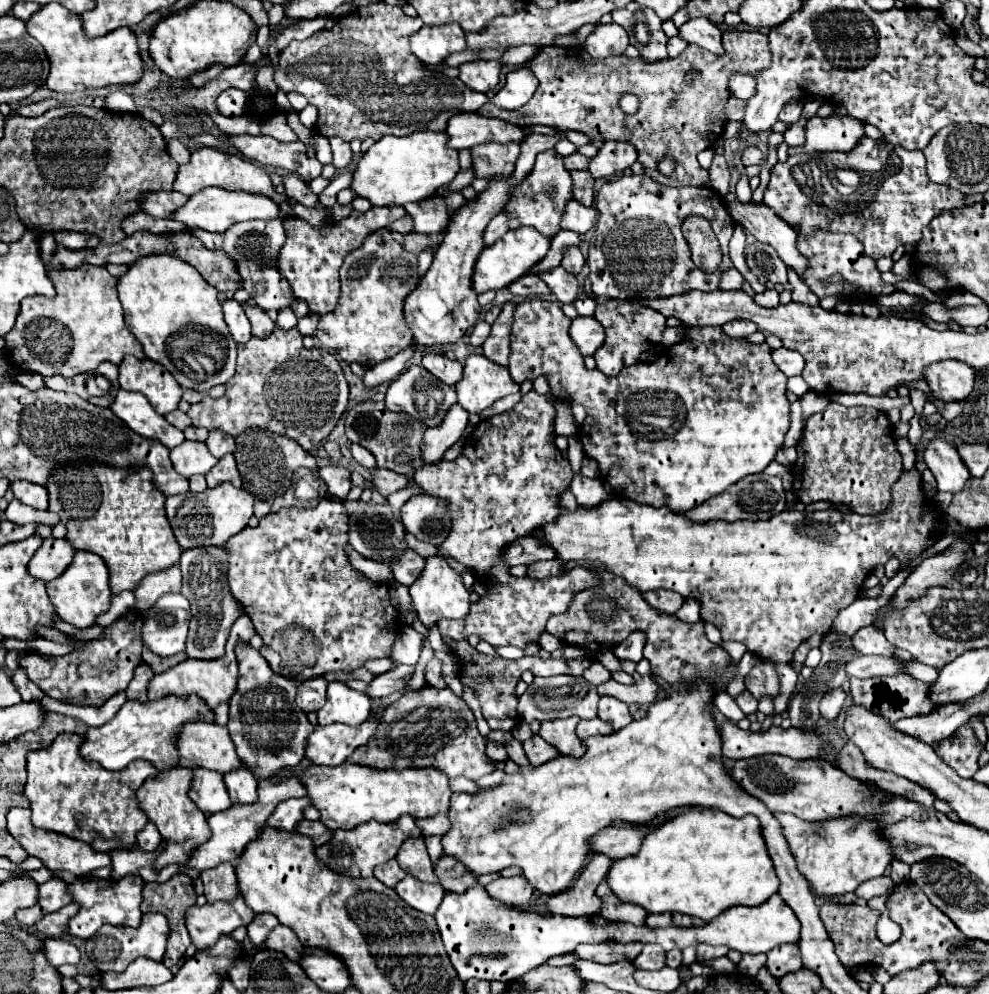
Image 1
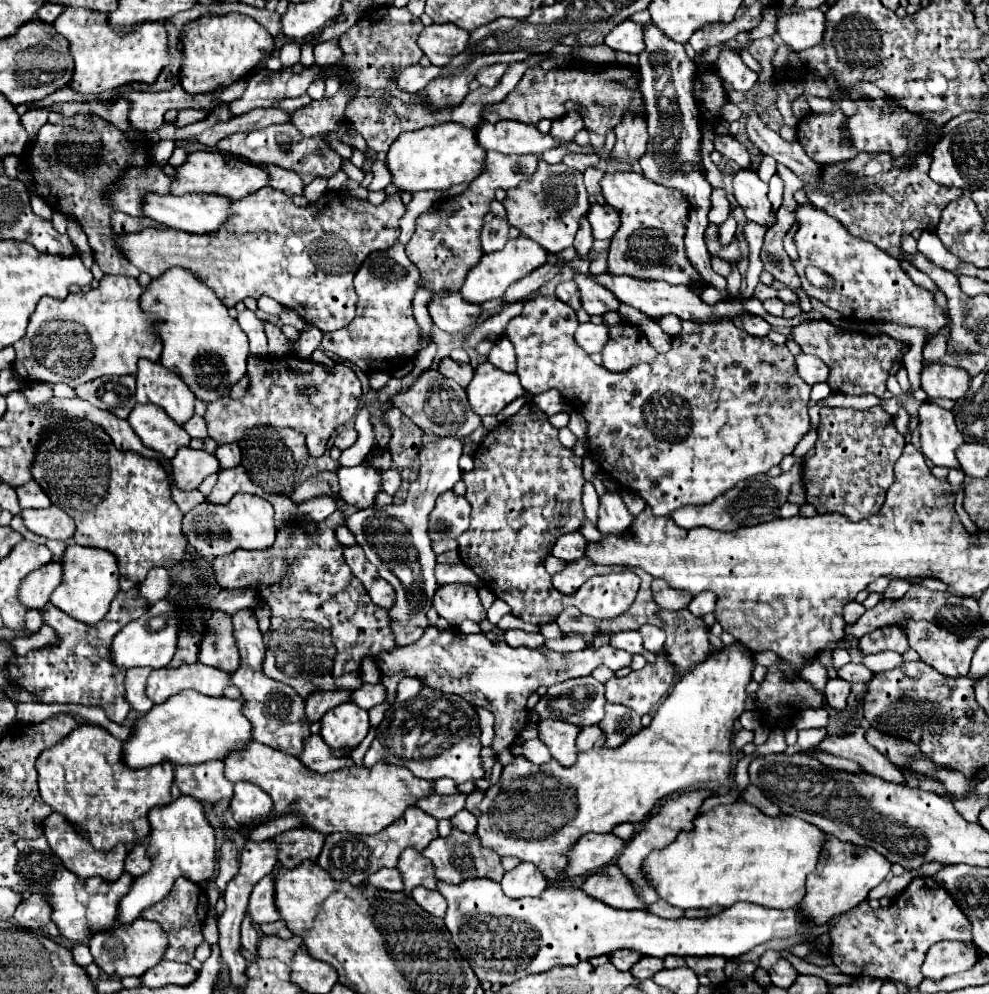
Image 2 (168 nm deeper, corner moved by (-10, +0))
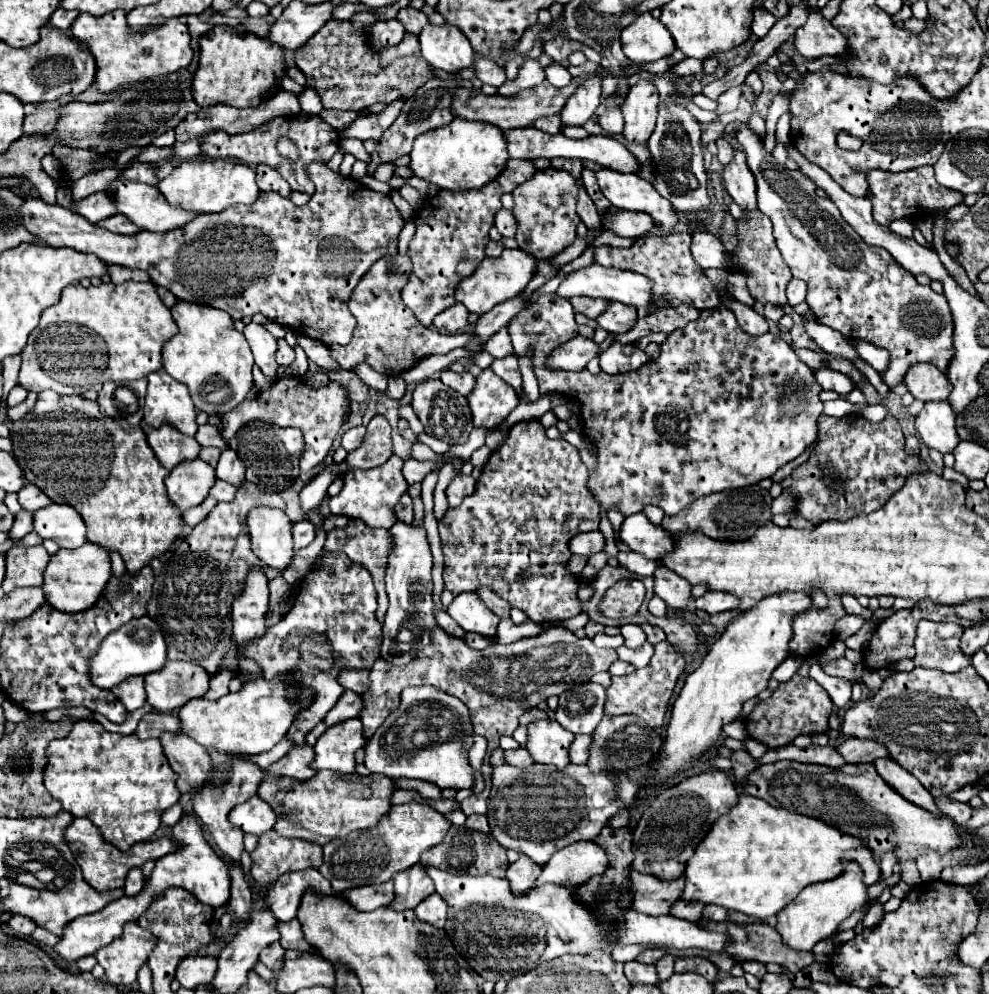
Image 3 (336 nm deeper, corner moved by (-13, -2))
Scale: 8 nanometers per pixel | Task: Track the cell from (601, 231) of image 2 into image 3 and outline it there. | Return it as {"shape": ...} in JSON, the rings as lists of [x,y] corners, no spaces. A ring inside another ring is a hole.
{"shape":[[[609,207],[607,211],[615,211],[615,215],[611,215],[611,223],[607,223],[607,231],[613,231],[619,237],[635,239],[655,227],[653,219],[641,211],[625,211],[617,207]]]}

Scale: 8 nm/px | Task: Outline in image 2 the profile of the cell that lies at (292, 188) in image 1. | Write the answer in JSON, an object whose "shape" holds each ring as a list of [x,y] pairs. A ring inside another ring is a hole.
{"shape":[[[268,165],[266,171],[268,171],[268,177],[270,177],[268,185],[270,185],[272,189],[278,189],[278,191],[290,195],[290,197],[292,197],[292,195],[302,195],[304,185],[302,185],[300,177],[296,177],[296,173],[286,171],[286,169],[282,169],[282,167],[276,167],[276,165]]]}

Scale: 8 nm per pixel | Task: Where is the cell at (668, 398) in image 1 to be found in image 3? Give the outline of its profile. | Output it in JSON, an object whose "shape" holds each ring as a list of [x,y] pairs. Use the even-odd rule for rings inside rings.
{"shape":[[[541,295],[537,299],[537,303],[525,307],[519,315],[515,315],[515,319],[511,319],[511,323],[507,325],[509,335],[513,339],[513,349],[517,357],[523,357],[527,353],[531,353],[531,361],[533,361],[533,371],[535,377],[539,381],[539,391],[541,395],[549,395],[549,393],[561,393],[567,399],[577,399],[579,405],[583,405],[583,433],[591,439],[591,443],[597,449],[597,469],[591,471],[589,475],[589,491],[593,493],[593,497],[605,507],[617,507],[625,517],[631,513],[639,513],[643,509],[643,505],[657,505],[665,511],[665,515],[677,515],[679,511],[683,511],[683,507],[687,507],[691,501],[709,495],[709,493],[719,493],[725,489],[735,489],[735,487],[747,487],[753,483],[759,483],[765,477],[771,477],[779,467],[783,467],[785,463],[793,461],[795,457],[799,457],[803,453],[803,449],[807,445],[811,445],[817,439],[817,417],[823,411],[823,403],[819,401],[819,393],[821,387],[815,383],[813,377],[813,369],[809,369],[791,349],[791,345],[787,345],[779,335],[773,333],[765,333],[759,337],[753,335],[745,335],[745,331],[737,325],[735,315],[725,307],[725,305],[717,305],[713,309],[703,309],[697,321],[687,323],[683,329],[675,329],[669,339],[661,345],[661,355],[657,359],[651,359],[647,365],[639,367],[637,371],[629,371],[629,373],[619,373],[619,375],[609,375],[609,373],[589,373],[587,369],[583,371],[551,371],[545,361],[551,355],[551,351],[555,351],[555,347],[561,347],[567,339],[577,337],[577,321],[575,321],[575,311],[571,307],[571,303],[559,295]]]}

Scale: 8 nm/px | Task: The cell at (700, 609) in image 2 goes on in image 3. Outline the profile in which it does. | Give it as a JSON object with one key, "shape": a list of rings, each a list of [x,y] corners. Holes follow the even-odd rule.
{"shape":[[[709,591],[703,597],[697,597],[695,599],[695,607],[707,611],[709,615],[715,615],[715,613],[721,613],[721,611],[739,607],[739,599],[735,599],[735,595],[729,595],[729,593]]]}

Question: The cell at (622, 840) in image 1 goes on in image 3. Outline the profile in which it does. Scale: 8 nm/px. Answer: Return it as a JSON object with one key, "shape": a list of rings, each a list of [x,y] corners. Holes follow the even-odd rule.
{"shape":[[[579,841],[563,851],[557,851],[535,883],[541,887],[545,883],[573,883],[581,885],[593,875],[601,875],[609,865],[609,857],[601,845],[595,841]]]}

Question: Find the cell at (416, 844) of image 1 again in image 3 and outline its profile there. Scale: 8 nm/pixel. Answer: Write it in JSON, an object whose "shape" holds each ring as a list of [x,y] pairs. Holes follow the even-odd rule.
{"shape":[[[419,863],[415,867],[409,867],[407,871],[399,871],[399,875],[393,875],[393,883],[395,899],[391,905],[397,911],[415,909],[425,897],[435,893],[435,885],[431,883],[431,879],[427,879],[427,871]]]}

